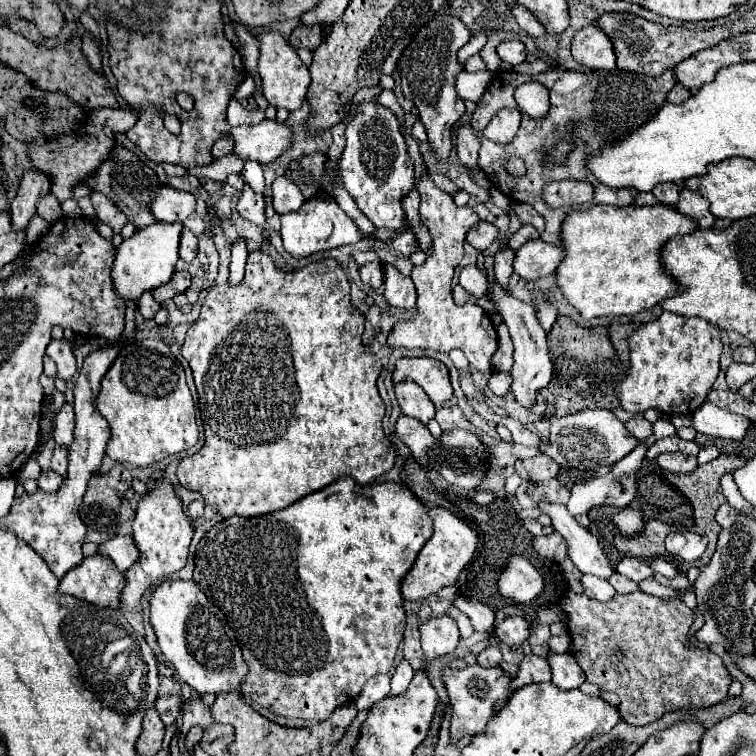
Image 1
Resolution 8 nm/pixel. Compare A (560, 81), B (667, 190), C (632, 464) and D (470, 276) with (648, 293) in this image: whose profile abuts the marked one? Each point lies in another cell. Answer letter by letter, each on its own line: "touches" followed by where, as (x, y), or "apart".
A: touches (587, 209)
B: touches (666, 204)
C: apart
D: apart

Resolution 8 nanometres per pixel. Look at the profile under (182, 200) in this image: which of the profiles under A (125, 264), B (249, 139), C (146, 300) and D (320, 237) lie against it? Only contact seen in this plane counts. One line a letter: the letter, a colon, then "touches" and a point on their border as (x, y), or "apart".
A: touches (169, 222)
B: apart
C: apart
D: apart

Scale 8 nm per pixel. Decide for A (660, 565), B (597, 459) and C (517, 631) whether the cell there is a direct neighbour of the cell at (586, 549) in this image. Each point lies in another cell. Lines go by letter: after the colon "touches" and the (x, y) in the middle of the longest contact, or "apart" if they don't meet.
A: apart
B: apart
C: apart

